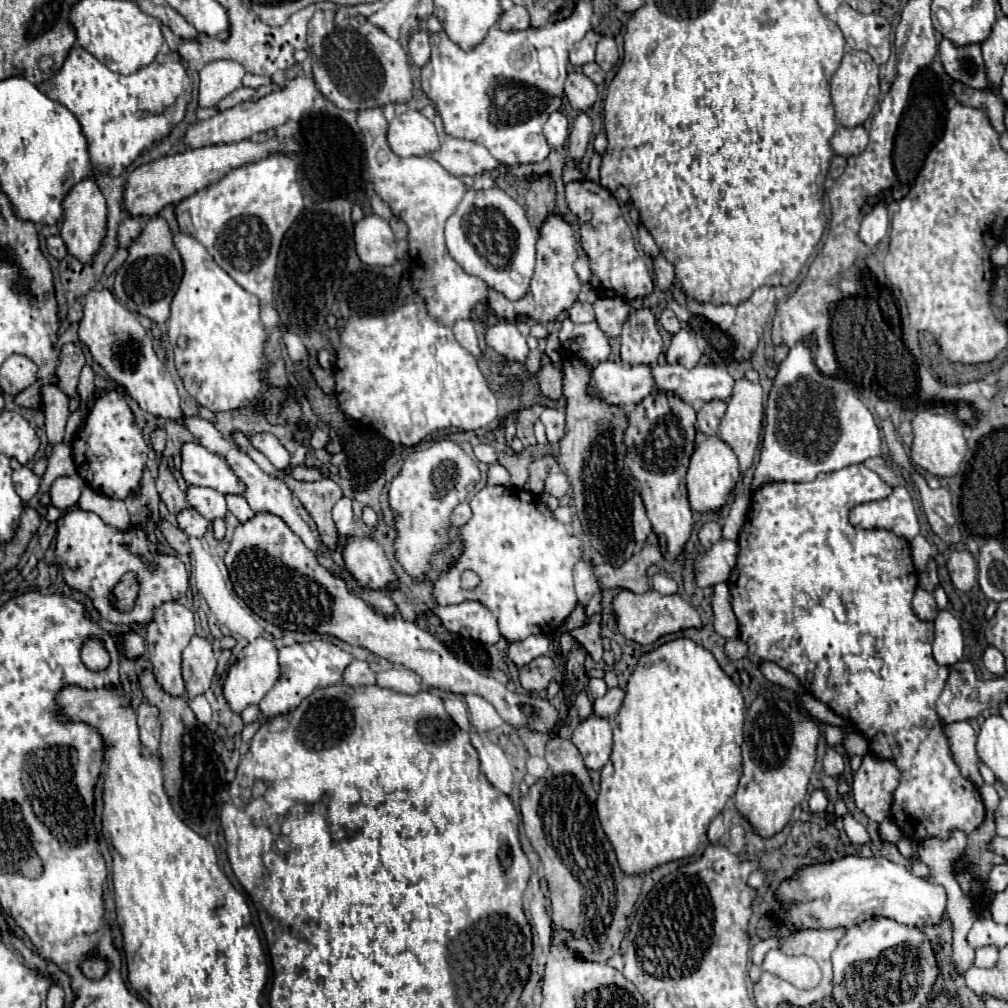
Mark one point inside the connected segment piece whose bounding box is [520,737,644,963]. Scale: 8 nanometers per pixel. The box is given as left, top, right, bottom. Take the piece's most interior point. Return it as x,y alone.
591,897

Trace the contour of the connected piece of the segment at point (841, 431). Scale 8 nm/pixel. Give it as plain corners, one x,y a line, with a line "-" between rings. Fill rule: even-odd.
800,341
790,347
774,377
760,461
752,489
770,481
812,481
818,473
838,471
880,455
880,433
868,407
856,397
846,379
820,373
812,349

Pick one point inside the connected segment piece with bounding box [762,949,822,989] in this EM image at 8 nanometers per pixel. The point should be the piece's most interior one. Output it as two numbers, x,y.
804,974

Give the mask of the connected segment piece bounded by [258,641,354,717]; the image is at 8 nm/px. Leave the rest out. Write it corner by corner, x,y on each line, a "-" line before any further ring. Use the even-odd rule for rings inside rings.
328,641
296,643
290,647
282,647
278,651
278,655
280,655
280,679
258,703
264,717
286,715
288,711
296,709
302,703
302,699
306,699
310,693
314,693
314,689
342,683
342,673
354,659
350,653
342,651
340,647
336,647
334,643
328,643

